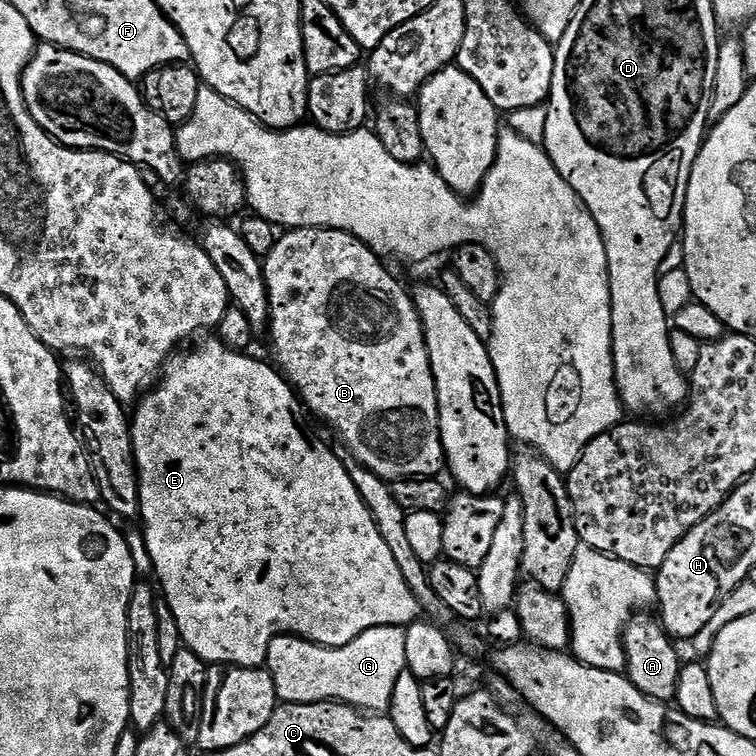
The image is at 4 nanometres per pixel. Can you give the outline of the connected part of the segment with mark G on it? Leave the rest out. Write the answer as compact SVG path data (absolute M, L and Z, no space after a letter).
M403 627L366 630L341 648L327 648L300 636L279 636L270 642L266 667L274 678L280 704L313 704L336 700L369 714L387 713L398 674L406 671L406 634Z

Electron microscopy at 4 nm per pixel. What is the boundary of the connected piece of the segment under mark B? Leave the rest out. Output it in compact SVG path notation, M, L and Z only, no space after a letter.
M294 228L285 231L270 250L270 254L263 257L264 277L270 298L270 337L272 336L272 352L276 355L274 364L282 373L285 380L296 389L305 409L317 421L325 420L332 428L340 431L345 440L347 451L351 452L361 464L365 464L371 472L378 474L389 482L408 480L417 476L439 477L446 468L444 447L440 437L440 415L438 414L438 394L434 374L430 366L430 354L426 346L426 338L422 330L420 315L416 304L412 301L409 289L404 289L390 273L384 269L385 261L376 253L371 252L362 241L354 238L350 233L333 228Z

